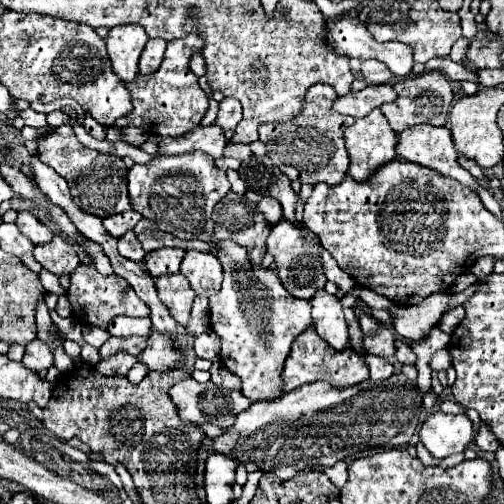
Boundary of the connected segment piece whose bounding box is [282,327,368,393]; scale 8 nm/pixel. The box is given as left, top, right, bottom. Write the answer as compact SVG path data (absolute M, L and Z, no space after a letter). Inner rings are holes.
M312 327L302 331L302 335L298 335L298 339L294 339L292 351L286 359L284 373L282 373L286 393L300 387L300 385L314 383L314 381L330 381L332 385L346 387L346 385L360 383L366 377L368 377L368 367L366 367L364 359L354 349L346 347L346 351L334 351L334 347L330 347L324 339L320 339Z

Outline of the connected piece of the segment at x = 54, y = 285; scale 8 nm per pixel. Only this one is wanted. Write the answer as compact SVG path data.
M42 269L42 271L38 273L38 277L42 279L42 287L44 287L44 291L48 291L48 293L58 293L58 295L64 295L64 289L60 287L60 283L58 283L58 277L56 277L54 273L50 273L50 271Z

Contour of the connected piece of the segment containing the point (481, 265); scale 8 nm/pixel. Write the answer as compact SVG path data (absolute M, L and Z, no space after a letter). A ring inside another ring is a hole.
M486 255L486 257L478 259L478 261L472 265L472 273L474 273L478 279L484 279L484 277L488 277L488 275L492 273L492 269L494 269L494 263L496 263L496 259Z

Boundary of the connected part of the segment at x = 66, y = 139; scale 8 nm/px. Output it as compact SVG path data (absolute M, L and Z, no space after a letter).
M70 123L56 127L48 137L38 141L38 157L42 163L50 165L60 177L68 181L72 197L82 211L92 213L100 219L106 219L110 215L124 213L130 209L130 197L128 197L128 187L126 187L128 167L122 163L120 157L98 153L94 149L84 147L76 139Z

